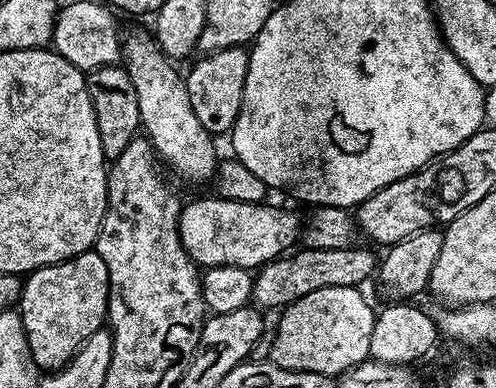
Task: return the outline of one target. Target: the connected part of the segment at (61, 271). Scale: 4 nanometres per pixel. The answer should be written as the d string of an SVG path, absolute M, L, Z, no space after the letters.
M80 253L69 261L59 261L56 265L47 265L34 269L23 278L18 312L26 327L26 339L30 343L30 355L34 355L34 363L41 371L63 369L78 352L105 324L108 315L108 272L106 263L95 253Z

